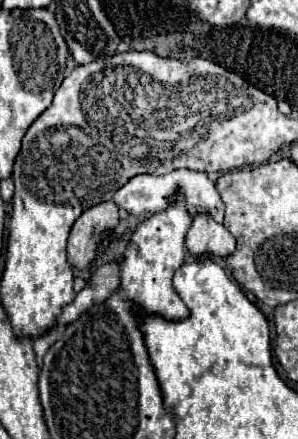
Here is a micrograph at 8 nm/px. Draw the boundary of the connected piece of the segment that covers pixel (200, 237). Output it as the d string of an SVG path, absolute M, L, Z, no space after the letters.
M195 215L193 225L187 231L185 247L195 259L203 255L227 259L235 253L235 239L223 225L215 223L209 215Z

